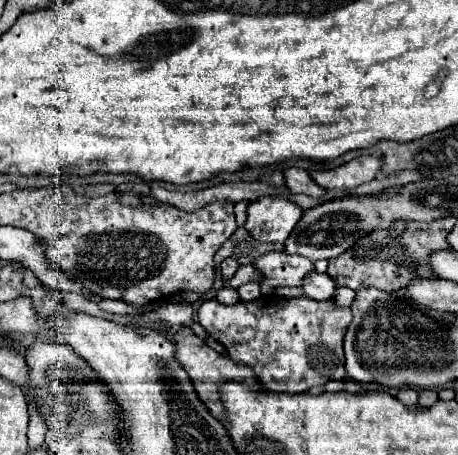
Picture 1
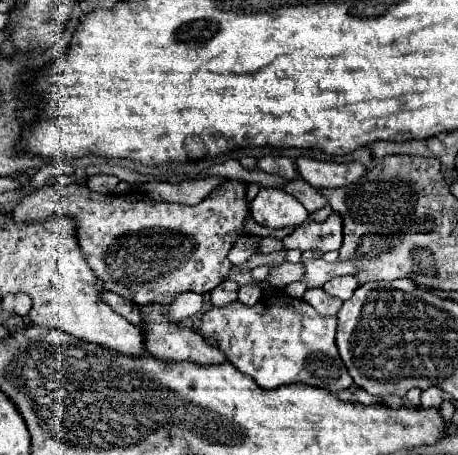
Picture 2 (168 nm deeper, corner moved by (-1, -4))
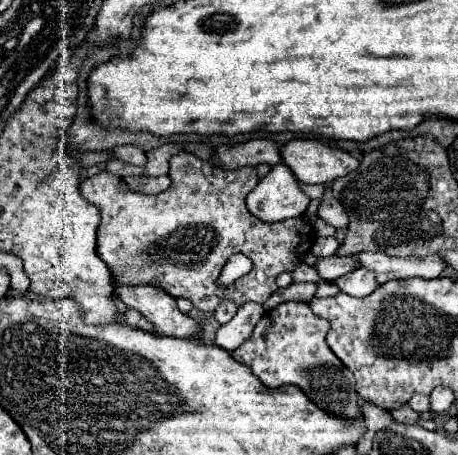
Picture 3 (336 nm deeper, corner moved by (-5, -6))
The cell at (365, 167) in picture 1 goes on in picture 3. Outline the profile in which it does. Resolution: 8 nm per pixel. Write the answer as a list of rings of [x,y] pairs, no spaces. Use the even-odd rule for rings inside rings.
[[[299,138],[283,146],[281,158],[297,180],[305,184],[327,184],[359,168],[359,162],[351,154],[309,138]]]

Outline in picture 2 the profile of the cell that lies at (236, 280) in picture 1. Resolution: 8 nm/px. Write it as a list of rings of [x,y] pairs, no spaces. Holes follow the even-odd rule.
[[[285,262],[285,264],[281,264],[281,266],[273,266],[273,268],[271,268],[271,274],[269,274],[267,282],[269,282],[273,288],[285,288],[287,284],[301,280],[303,274],[305,274],[303,262],[299,262],[299,264]]]

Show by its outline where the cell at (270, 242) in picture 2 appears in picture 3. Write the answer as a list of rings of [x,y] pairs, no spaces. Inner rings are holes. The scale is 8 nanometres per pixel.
[[[181,152],[171,158],[169,178],[173,180],[171,188],[155,196],[145,196],[129,190],[129,186],[121,178],[109,172],[101,172],[81,182],[79,190],[83,192],[87,202],[97,206],[101,214],[101,224],[97,228],[97,254],[111,268],[115,284],[157,286],[163,288],[173,298],[191,300],[197,310],[215,310],[219,300],[223,298],[233,300],[237,306],[245,302],[263,304],[277,290],[275,278],[281,272],[289,272],[295,266],[295,262],[299,262],[315,242],[315,228],[305,218],[291,218],[269,224],[249,214],[245,198],[255,188],[257,182],[255,166],[243,166],[239,170],[217,170],[211,168],[207,162],[197,160],[193,154]],[[233,254],[249,256],[253,260],[253,270],[247,276],[239,278],[235,284],[219,288],[217,278],[225,262]]]

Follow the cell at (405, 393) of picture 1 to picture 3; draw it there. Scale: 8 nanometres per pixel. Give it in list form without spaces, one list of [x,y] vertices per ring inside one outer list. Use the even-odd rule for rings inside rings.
[[[413,394],[411,400],[409,400],[409,406],[411,406],[413,410],[425,414],[425,412],[429,412],[429,398],[423,396],[423,394]]]

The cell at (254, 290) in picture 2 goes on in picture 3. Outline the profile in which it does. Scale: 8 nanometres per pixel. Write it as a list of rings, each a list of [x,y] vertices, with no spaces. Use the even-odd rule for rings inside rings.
[[[247,302],[243,306],[239,306],[237,314],[233,316],[231,322],[223,324],[217,330],[215,336],[215,344],[219,344],[219,348],[223,350],[235,350],[245,338],[251,336],[251,330],[255,328],[255,324],[259,322],[259,318],[263,316],[263,306],[255,304],[255,302]]]

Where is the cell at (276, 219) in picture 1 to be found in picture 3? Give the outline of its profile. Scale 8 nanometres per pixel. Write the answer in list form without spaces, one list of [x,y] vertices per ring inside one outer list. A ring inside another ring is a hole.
[[[277,164],[271,172],[259,180],[255,190],[247,196],[247,208],[263,222],[283,222],[287,218],[299,218],[309,206],[309,198],[301,192],[295,174]]]

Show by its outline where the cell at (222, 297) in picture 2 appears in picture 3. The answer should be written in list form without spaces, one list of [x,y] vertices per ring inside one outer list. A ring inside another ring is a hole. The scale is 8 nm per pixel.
[[[223,300],[223,302],[219,302],[219,306],[217,306],[217,310],[215,310],[215,318],[217,318],[219,324],[227,324],[227,322],[235,316],[235,312],[237,312],[235,302]]]

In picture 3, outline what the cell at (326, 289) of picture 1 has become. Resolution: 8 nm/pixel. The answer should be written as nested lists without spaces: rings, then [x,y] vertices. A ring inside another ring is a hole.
[[[353,270],[341,278],[337,278],[333,282],[341,292],[355,296],[355,298],[365,298],[367,294],[371,294],[379,284],[375,282],[375,274],[371,270]]]

